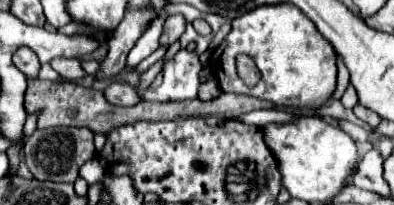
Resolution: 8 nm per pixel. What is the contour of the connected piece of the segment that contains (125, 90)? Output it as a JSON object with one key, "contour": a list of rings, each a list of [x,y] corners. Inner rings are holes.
{"contour":[[[110,85],[104,91],[104,97],[108,99],[108,103],[122,105],[122,107],[132,107],[132,105],[136,105],[136,103],[142,101],[138,97],[138,93],[132,87],[128,87],[128,85]]]}

